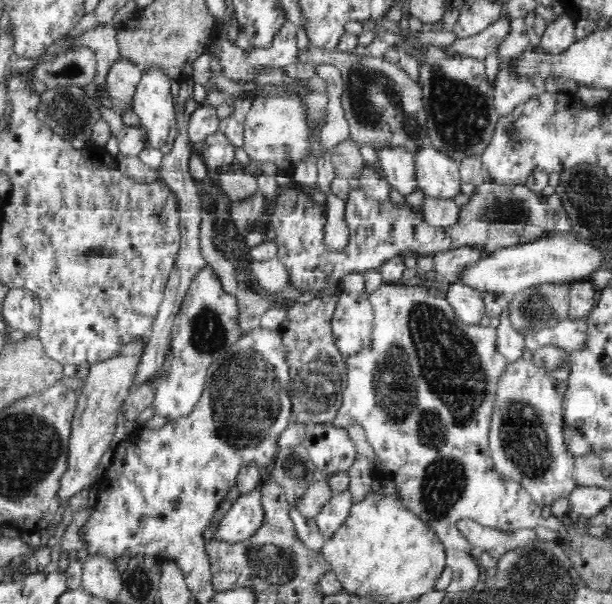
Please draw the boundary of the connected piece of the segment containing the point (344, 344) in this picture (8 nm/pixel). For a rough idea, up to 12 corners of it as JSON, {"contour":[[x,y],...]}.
{"contour":[[339,291],[331,328],[345,359],[374,344],[373,304]]}

